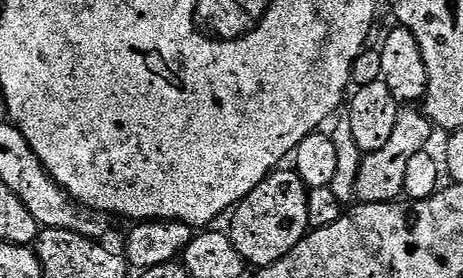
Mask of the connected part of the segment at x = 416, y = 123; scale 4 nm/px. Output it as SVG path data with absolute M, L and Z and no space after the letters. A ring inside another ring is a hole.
M408 106L403 109L394 126L394 134L390 134L390 142L382 146L382 150L367 153L363 157L360 169L356 172L356 200L361 204L390 204L401 199L406 182L406 166L414 154L425 151L429 147L428 139L434 133L434 125L423 111Z

